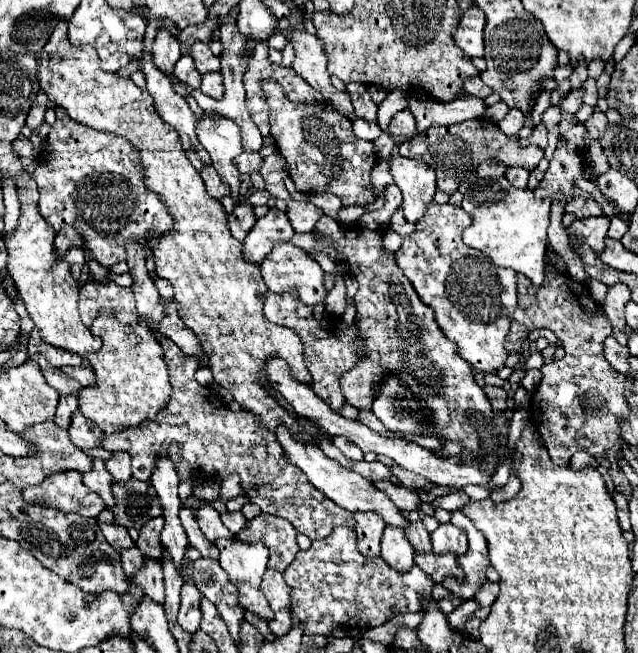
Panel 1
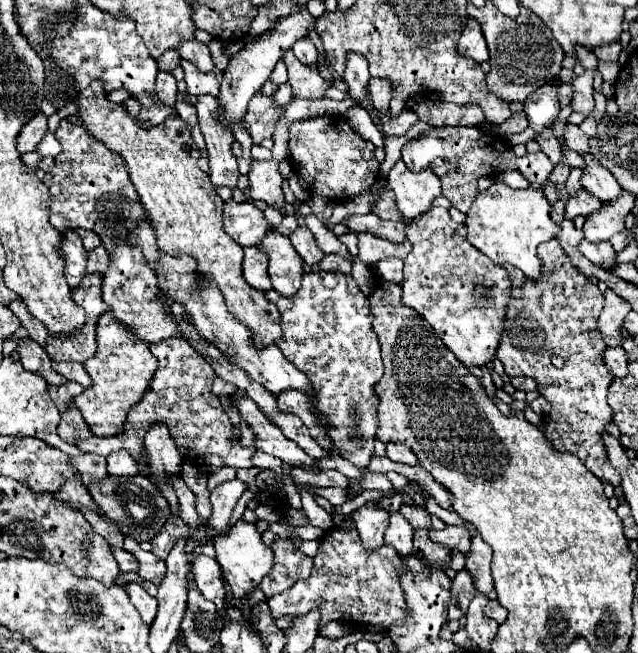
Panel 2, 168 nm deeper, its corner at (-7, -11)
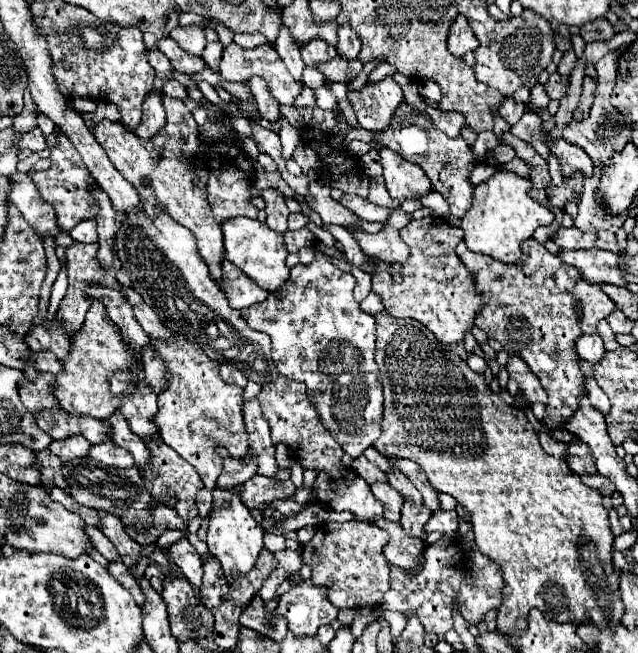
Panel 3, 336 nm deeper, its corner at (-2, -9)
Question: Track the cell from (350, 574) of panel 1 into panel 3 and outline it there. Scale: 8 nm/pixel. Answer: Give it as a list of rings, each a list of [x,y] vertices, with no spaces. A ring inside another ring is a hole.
[[[361,521],[323,523],[317,527],[313,539],[301,547],[301,555],[303,563],[311,567],[313,585],[325,587],[329,601],[337,609],[373,609],[383,605],[383,595],[389,589],[389,563],[381,551],[383,543],[387,543],[387,533],[377,525],[363,525]]]

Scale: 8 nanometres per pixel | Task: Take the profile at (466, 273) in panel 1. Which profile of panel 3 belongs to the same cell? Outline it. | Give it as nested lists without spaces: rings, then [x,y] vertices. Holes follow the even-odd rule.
[[[425,217],[407,223],[401,229],[401,237],[409,247],[409,259],[403,265],[403,281],[395,283],[389,265],[373,259],[379,265],[379,271],[371,275],[373,291],[383,299],[385,309],[393,317],[421,321],[445,345],[461,343],[475,327],[475,317],[483,309],[483,295],[475,289],[475,275],[455,253],[455,247],[463,239],[463,229],[439,217]]]

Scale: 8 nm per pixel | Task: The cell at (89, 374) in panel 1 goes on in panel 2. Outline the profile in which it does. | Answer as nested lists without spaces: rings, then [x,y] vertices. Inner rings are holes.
[[[52,361],[52,367],[54,367],[62,377],[78,381],[82,387],[88,387],[88,383],[92,383],[92,381],[90,381],[90,375],[86,373],[84,365],[80,365],[80,363],[56,363],[56,361]]]

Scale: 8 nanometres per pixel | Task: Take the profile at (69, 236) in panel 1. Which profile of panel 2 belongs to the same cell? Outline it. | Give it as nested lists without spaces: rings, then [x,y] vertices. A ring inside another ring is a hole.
[[[76,229],[76,233],[80,235],[80,239],[82,239],[86,251],[92,251],[94,247],[100,245],[100,237],[98,237],[98,233],[94,233],[94,231],[86,231],[86,229]]]

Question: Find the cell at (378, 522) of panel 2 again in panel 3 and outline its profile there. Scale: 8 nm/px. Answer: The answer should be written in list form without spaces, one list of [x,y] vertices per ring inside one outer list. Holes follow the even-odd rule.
[[[281,375],[271,385],[263,385],[257,395],[257,401],[261,403],[263,417],[269,421],[273,443],[287,443],[293,455],[301,459],[303,469],[315,469],[319,473],[313,489],[321,503],[327,503],[335,511],[351,511],[357,521],[371,525],[379,517],[383,517],[383,505],[373,497],[369,485],[357,475],[355,469],[347,469],[339,463],[343,449],[339,449],[339,443],[323,429],[315,409],[307,399],[303,383],[291,381]]]

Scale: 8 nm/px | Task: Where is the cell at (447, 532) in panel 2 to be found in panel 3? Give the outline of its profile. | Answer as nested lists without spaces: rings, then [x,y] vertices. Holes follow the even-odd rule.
[[[435,511],[431,515],[431,521],[427,521],[425,525],[425,531],[427,533],[433,533],[433,531],[439,531],[443,535],[455,535],[457,533],[457,523],[459,523],[459,517],[457,517],[457,511]]]

